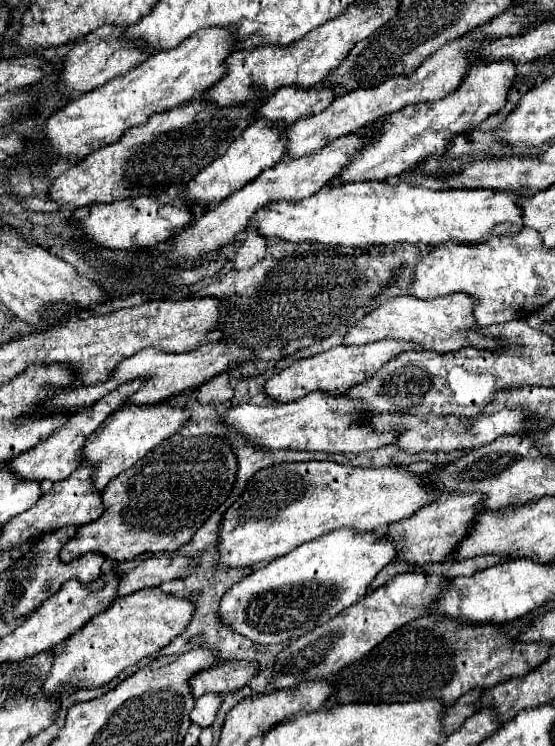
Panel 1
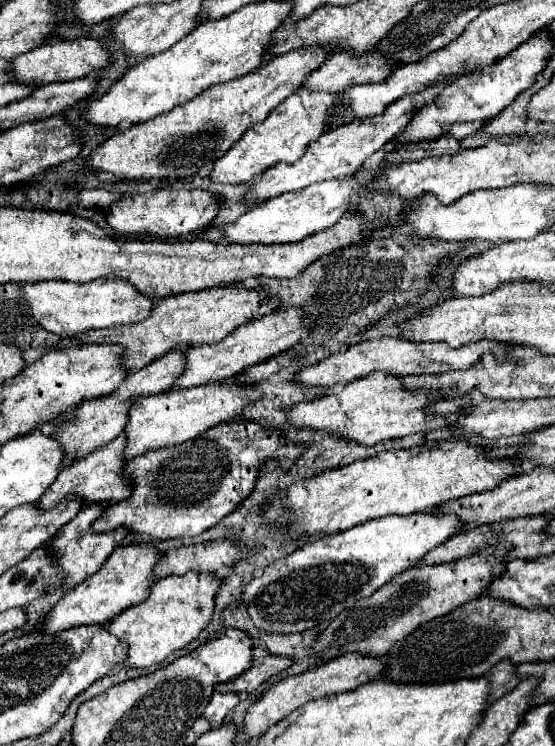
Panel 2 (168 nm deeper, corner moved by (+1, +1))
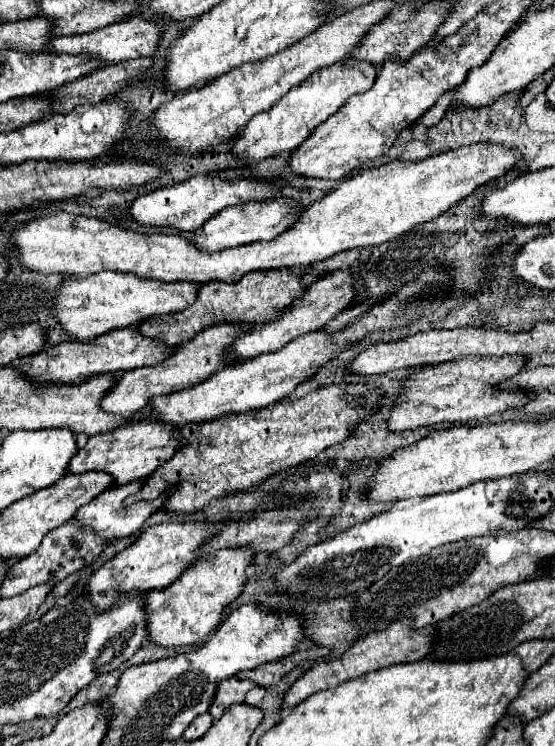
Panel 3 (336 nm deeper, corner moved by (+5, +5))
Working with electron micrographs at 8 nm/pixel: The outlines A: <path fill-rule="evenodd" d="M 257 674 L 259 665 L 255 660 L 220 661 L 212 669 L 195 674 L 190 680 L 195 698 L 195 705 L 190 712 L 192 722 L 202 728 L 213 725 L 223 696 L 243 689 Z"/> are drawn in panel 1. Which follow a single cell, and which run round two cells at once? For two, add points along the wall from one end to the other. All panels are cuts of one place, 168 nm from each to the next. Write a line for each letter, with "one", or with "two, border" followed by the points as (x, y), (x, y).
A: two, border (223, 695), (209, 692), (195, 699)

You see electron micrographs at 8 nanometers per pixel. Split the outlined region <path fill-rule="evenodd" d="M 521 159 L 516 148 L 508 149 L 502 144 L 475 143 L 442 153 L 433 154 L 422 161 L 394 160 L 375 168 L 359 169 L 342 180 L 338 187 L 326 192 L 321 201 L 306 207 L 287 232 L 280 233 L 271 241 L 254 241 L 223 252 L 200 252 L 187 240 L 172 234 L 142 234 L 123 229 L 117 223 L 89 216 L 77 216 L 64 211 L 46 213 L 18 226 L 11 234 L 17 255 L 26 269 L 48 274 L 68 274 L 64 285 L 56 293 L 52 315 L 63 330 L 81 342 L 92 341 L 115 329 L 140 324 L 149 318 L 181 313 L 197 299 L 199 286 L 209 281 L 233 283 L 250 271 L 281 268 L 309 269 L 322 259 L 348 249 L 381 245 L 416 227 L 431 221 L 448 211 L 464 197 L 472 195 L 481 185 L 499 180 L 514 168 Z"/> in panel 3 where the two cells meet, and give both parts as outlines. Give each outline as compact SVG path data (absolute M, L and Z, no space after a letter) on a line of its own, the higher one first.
M475 143L442 153L433 154L422 161L406 162L394 160L375 168L359 169L350 177L342 180L338 187L326 192L321 201L306 207L291 225L287 232L280 233L271 241L254 241L251 244L240 245L223 252L200 252L187 240L172 234L142 234L130 229L123 229L117 223L89 216L77 216L64 211L46 213L45 216L33 218L30 222L18 226L11 234L17 255L26 269L48 274L68 274L77 278L101 273L117 271L134 273L143 279L158 279L158 281L179 282L189 281L197 284L209 281L224 281L233 283L250 273L250 271L271 270L281 268L309 269L311 264L317 264L322 259L348 249L381 245L389 242L416 227L420 223L431 221L434 217L448 211L464 197L472 195L481 185L499 180L514 168L515 162L521 159L521 153L516 148L508 149L502 144Z
M103 271L77 278L70 276L56 293L52 315L63 330L81 342L92 341L115 329L140 324L149 318L181 313L197 299L200 284L143 279L134 273Z

